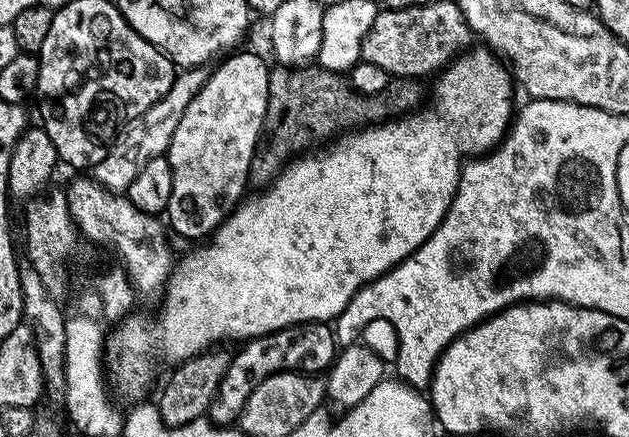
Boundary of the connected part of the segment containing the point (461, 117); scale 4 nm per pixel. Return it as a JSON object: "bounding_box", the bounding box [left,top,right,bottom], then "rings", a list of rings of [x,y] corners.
{"bounding_box":[104,49,515,399],"rings":[[[471,49],[469,52],[463,53],[437,75],[439,78],[438,83],[434,86],[434,103],[430,107],[427,105],[425,108],[419,108],[405,116],[359,128],[345,136],[335,137],[329,145],[322,148],[327,148],[327,150],[319,149],[317,152],[307,152],[295,158],[278,173],[278,177],[269,186],[261,192],[254,192],[250,199],[247,197],[245,200],[239,201],[205,244],[195,245],[198,247],[191,254],[184,255],[183,258],[181,255],[166,282],[164,297],[160,302],[162,307],[158,310],[158,319],[151,323],[144,315],[131,312],[113,327],[114,332],[113,334],[111,332],[108,340],[104,366],[108,371],[109,381],[111,383],[114,381],[118,385],[119,392],[126,398],[145,399],[142,397],[145,396],[146,389],[154,382],[154,369],[157,368],[159,359],[170,362],[169,364],[187,362],[188,359],[217,347],[219,344],[230,344],[226,342],[242,344],[251,338],[259,338],[303,322],[329,323],[331,320],[337,319],[340,312],[344,312],[344,308],[350,303],[352,296],[356,296],[356,292],[361,286],[375,282],[381,274],[387,274],[393,266],[398,266],[407,256],[416,253],[428,240],[428,236],[432,236],[432,232],[436,232],[436,228],[444,220],[454,199],[454,193],[458,190],[458,181],[462,175],[464,160],[471,156],[485,155],[493,150],[506,137],[512,125],[515,87],[512,85],[511,71],[508,69],[507,63],[493,50],[481,49]]]}

